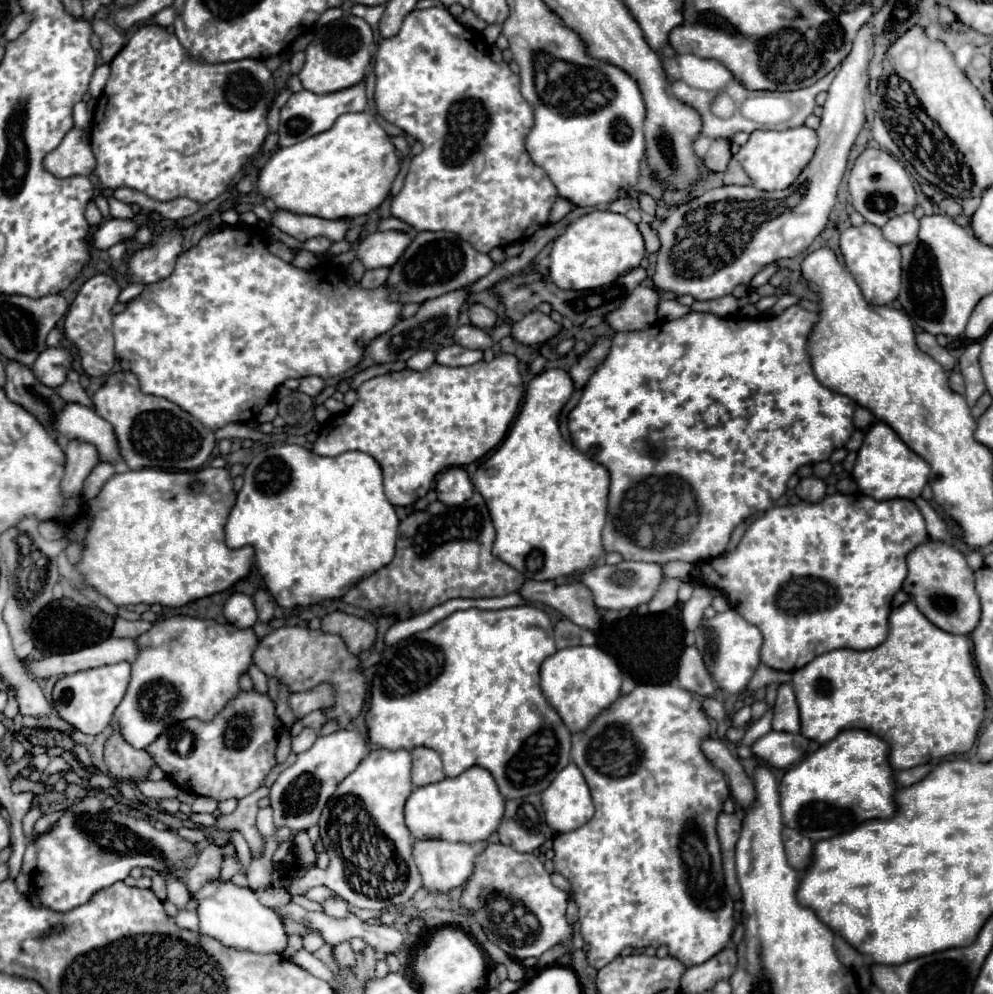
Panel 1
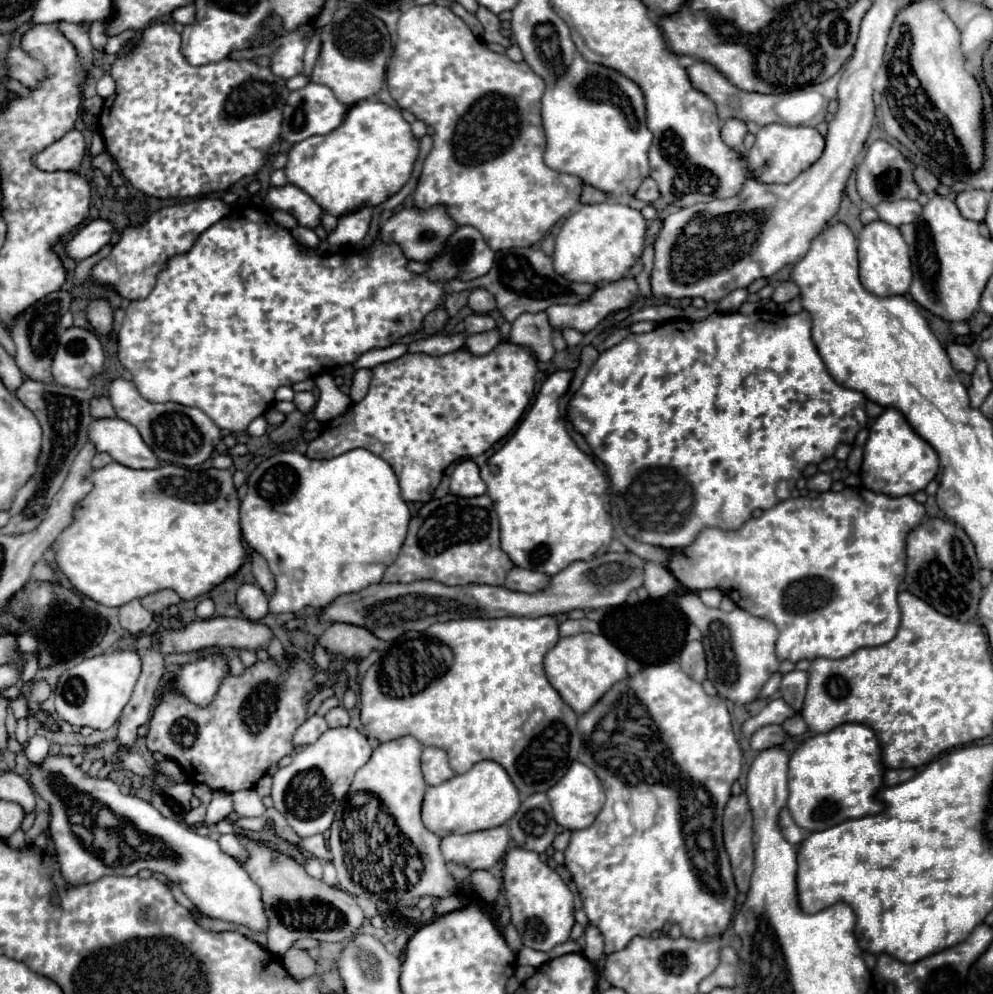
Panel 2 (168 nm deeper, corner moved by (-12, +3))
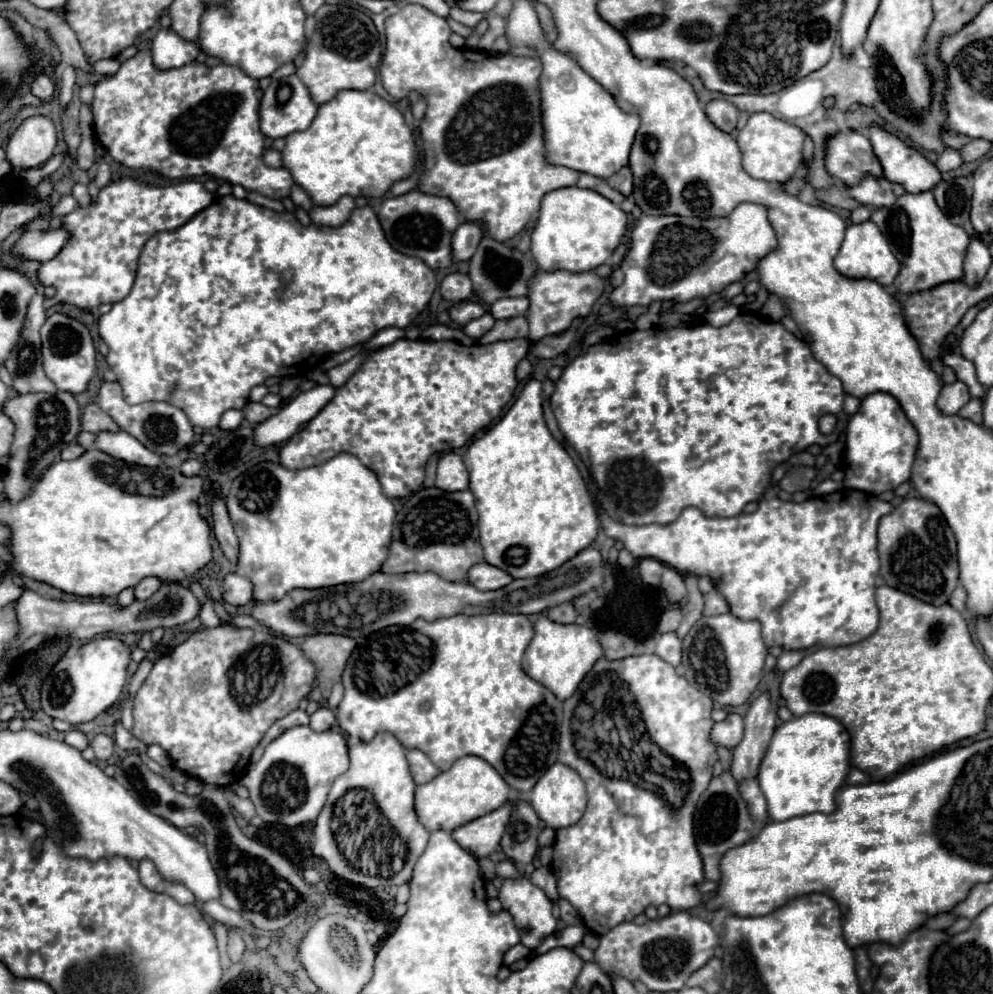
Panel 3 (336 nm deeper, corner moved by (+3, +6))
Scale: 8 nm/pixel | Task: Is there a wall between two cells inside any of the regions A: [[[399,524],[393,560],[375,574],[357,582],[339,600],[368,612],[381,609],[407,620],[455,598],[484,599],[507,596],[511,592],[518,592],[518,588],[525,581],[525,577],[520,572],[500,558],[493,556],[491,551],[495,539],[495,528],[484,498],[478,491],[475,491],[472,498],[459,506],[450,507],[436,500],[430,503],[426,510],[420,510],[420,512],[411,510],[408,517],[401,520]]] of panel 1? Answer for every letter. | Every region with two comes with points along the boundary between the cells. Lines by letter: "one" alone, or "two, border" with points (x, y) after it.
A: one

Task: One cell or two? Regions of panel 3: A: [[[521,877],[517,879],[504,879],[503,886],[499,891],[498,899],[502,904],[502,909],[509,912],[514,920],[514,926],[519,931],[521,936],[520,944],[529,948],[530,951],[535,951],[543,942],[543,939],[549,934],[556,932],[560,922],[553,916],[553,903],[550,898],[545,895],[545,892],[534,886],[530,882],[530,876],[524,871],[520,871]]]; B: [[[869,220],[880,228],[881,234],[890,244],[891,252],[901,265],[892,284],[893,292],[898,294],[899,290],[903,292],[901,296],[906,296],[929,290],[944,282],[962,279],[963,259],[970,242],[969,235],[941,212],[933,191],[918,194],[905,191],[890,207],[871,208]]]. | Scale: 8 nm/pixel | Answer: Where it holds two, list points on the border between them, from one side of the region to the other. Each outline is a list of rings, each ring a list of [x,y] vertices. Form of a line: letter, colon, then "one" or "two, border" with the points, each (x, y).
A: one
B: one

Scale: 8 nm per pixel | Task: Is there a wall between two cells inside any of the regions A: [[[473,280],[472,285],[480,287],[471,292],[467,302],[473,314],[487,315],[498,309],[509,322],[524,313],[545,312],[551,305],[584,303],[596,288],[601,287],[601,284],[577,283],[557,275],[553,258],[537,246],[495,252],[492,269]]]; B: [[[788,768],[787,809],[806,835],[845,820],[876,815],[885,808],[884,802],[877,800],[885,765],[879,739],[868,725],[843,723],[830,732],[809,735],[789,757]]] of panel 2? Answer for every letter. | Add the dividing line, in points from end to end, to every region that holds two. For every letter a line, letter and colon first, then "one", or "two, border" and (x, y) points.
A: two, border (480, 288), (484, 288), (491, 294), (495, 299), (497, 308)
B: one

